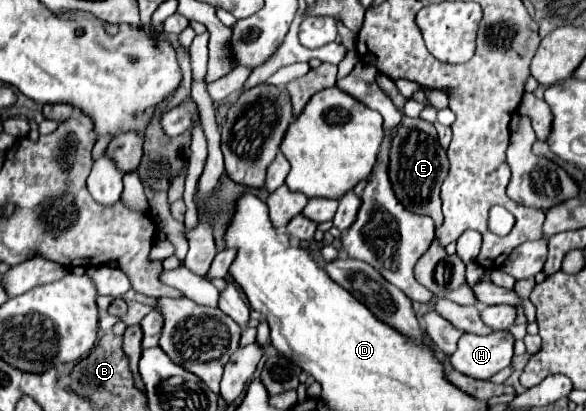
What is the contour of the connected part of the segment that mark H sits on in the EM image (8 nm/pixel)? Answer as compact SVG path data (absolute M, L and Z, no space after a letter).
M492 331L488 335L464 333L452 355L452 365L460 373L476 379L490 379L508 367L514 355L514 337L510 331Z

